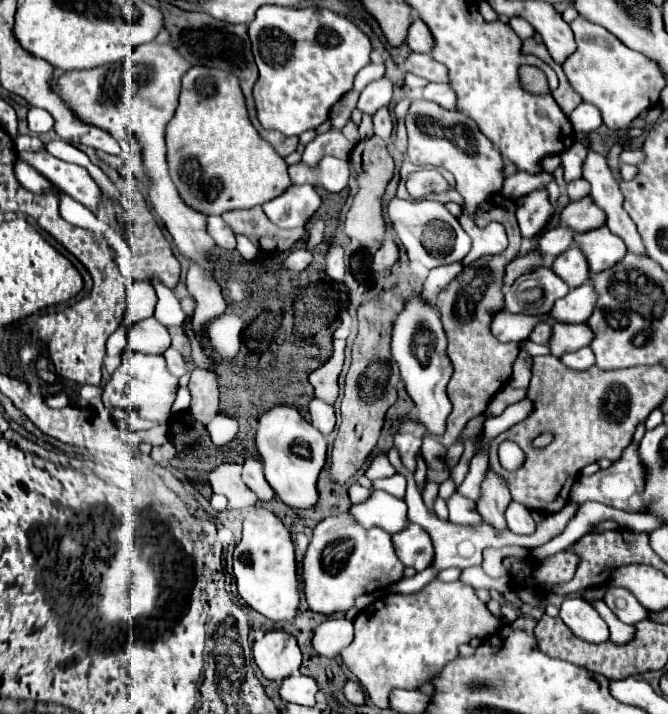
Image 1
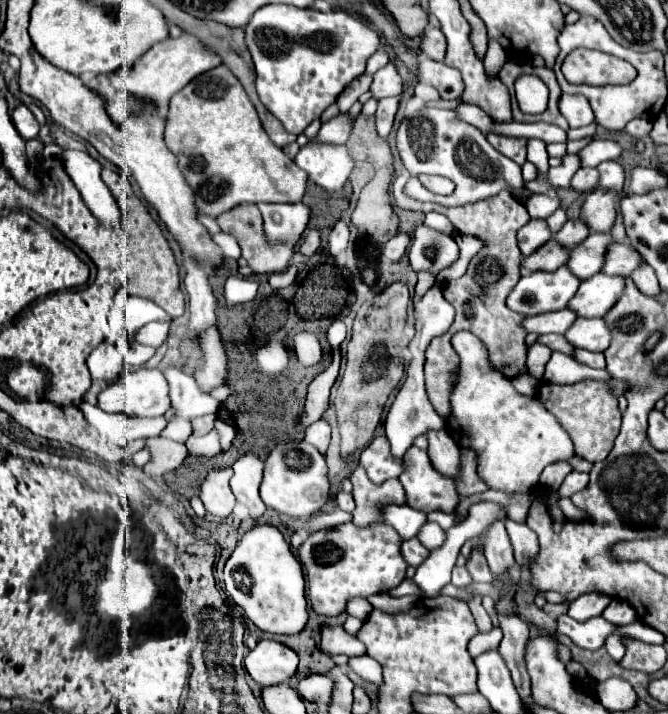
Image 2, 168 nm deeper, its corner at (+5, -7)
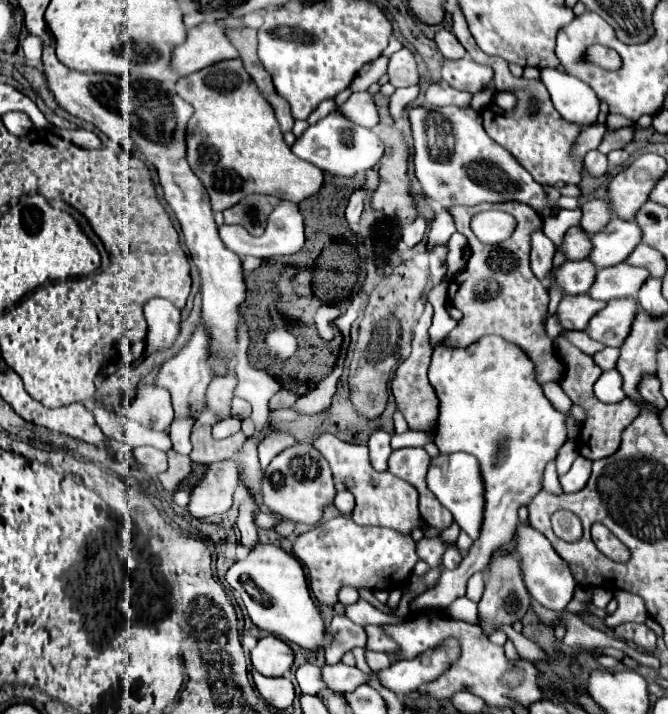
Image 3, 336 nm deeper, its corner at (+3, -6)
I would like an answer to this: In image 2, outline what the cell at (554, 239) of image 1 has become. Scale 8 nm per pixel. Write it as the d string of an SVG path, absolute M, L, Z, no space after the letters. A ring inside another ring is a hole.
M568 220L560 228L560 232L556 232L552 236L552 240L556 240L562 248L568 248L570 250L570 248L578 246L588 234L590 234L590 230L586 228L586 224L582 224L582 220Z

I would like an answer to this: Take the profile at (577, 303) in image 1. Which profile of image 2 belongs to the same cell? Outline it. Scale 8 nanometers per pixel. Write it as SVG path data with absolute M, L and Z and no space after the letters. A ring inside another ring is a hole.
M598 272L590 280L584 280L580 284L568 308L576 312L578 318L600 318L608 308L612 308L614 300L618 300L620 294L622 294L622 278Z

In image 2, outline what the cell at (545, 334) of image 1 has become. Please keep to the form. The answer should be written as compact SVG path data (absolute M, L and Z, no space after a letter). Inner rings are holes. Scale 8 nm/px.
M544 334L544 336L538 338L538 342L544 344L544 346L548 346L550 350L556 350L556 352L562 352L562 354L574 352L574 346L570 346L570 344L566 342L566 338L560 336L560 334Z

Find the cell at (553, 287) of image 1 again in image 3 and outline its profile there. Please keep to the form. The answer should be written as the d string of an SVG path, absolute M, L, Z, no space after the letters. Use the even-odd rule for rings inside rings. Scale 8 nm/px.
M590 259L582 261L566 261L556 271L556 283L558 287L568 295L580 295L588 293L594 279L596 279L596 265Z

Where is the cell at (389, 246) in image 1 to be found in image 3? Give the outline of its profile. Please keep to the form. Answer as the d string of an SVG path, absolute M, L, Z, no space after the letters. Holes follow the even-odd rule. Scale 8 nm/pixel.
M418 217L414 223L410 223L408 227L402 229L402 239L398 243L398 249L410 249L416 243L422 241L424 233L428 231L428 221L424 217Z

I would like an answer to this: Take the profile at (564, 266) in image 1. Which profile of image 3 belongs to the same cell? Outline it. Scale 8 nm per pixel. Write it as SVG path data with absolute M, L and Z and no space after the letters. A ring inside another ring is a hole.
M612 217L608 227L592 235L590 239L594 245L590 259L592 263L596 263L598 269L602 269L602 267L612 267L616 263L626 261L628 255L642 241L642 231L636 221L624 221L624 219Z

